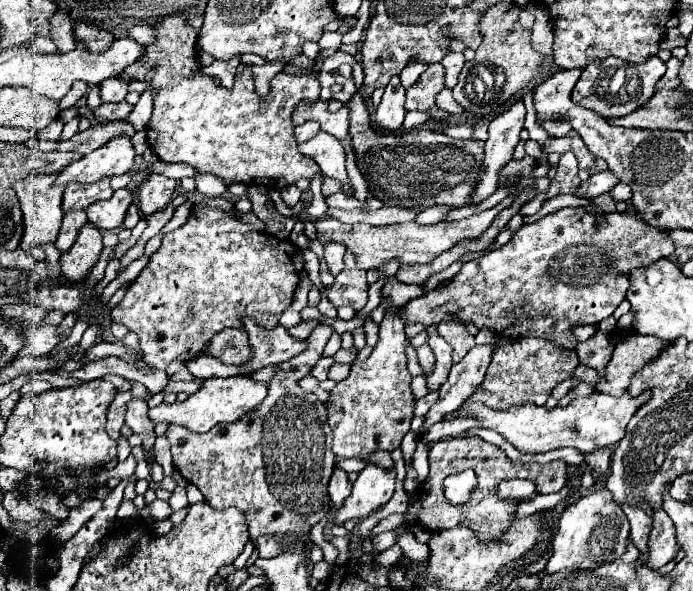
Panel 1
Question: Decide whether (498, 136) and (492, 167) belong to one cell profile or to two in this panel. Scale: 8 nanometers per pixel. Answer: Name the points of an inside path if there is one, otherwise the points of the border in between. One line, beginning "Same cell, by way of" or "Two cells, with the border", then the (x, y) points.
Same cell, by way of (498, 152)

